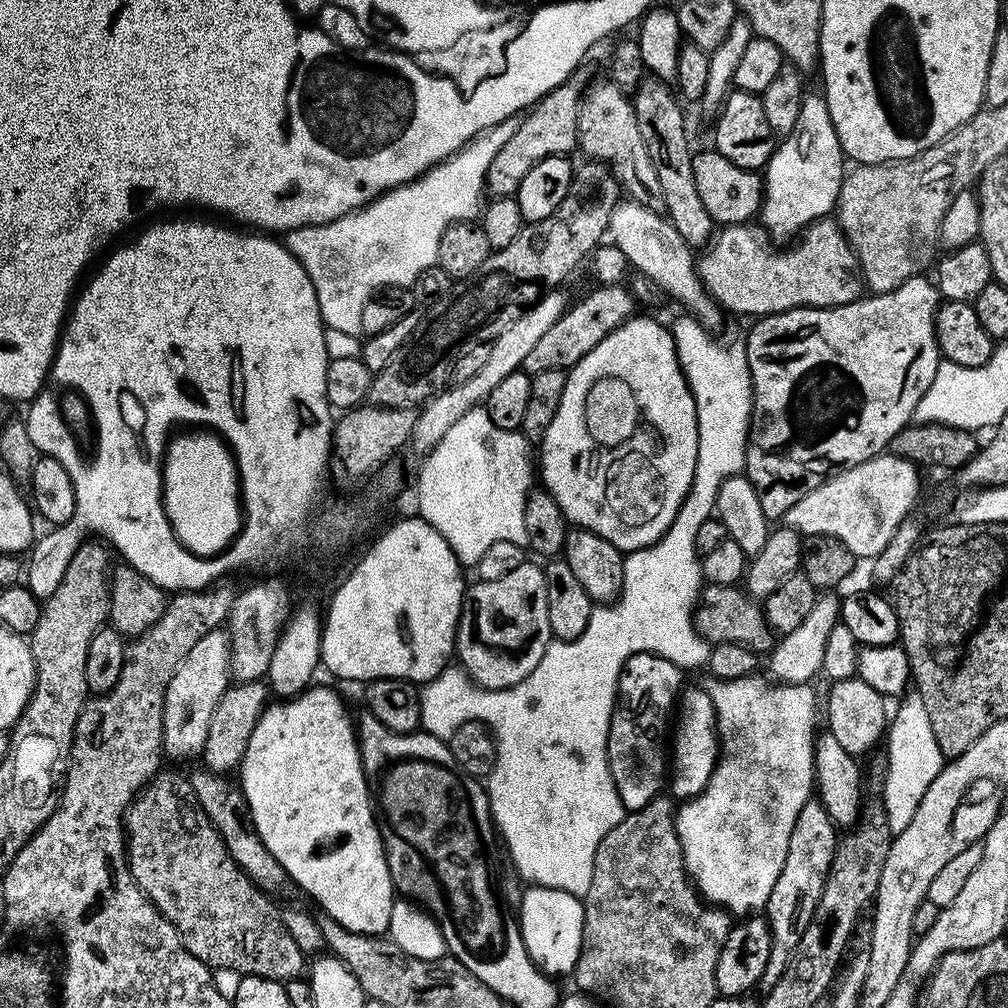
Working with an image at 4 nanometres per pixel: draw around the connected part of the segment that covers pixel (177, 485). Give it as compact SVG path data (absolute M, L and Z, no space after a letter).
M210 430L176 435L165 449L161 500L167 520L184 548L195 556L217 556L243 529L242 485L231 448Z

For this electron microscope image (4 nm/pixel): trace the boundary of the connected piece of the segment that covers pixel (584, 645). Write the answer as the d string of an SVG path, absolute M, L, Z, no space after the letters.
M684 314L684 317L681 318L680 321L677 322L676 325L671 325L670 328L672 334L672 340L676 343L676 357L678 358L678 362L680 363L680 369L684 372L684 380L690 386L690 390L692 391L692 397L694 398L694 402L696 403L696 413L698 414L698 462L696 463L696 469L694 470L694 482L692 483L692 488L686 494L686 498L682 502L682 506L678 510L678 514L674 518L674 522L670 526L670 530L668 533L665 534L663 538L661 538L657 544L652 544L649 548L639 548L636 552L629 552L624 557L624 584L620 587L620 594L616 597L615 601L610 604L605 604L603 606L596 606L594 607L594 602L590 598L590 594L586 594L586 590L582 590L582 582L578 582L578 577L570 571L570 566L568 565L565 560L562 558L552 558L547 561L543 565L544 569L544 576L548 580L548 585L546 586L546 598L548 599L548 613L550 614L550 630L552 631L553 639L551 642L548 643L546 646L546 650L542 654L542 658L538 662L538 666L534 666L534 670L530 674L526 674L526 678L522 678L522 682L518 682L512 688L482 688L478 684L472 683L470 677L468 677L467 672L464 671L463 668L459 666L449 666L444 669L443 672L439 672L435 676L434 679L427 681L420 688L420 728L423 731L427 732L429 736L438 736L441 738L447 738L454 734L454 730L458 730L458 726L462 726L462 722L466 722L467 720L477 720L478 722L482 722L488 727L489 732L492 733L492 737L496 739L496 765L492 767L492 772L486 778L486 791L488 794L488 807L492 809L492 823L494 825L495 831L498 833L499 839L500 836L504 839L504 844L508 847L508 852L512 855L512 864L514 867L520 871L520 876L527 882L529 885L532 886L539 886L541 888L557 888L558 890L566 890L570 894L574 894L575 896L583 897L587 892L590 890L590 878L592 877L592 871L594 870L594 854L598 850L598 842L602 842L602 838L606 838L606 834L610 834L610 830L614 830L614 826L618 826L618 822L622 822L622 818L626 815L626 809L622 806L622 802L618 798L618 790L614 786L614 778L610 774L610 766L608 765L608 731L610 730L610 718L612 717L612 711L614 710L614 706L616 705L616 687L618 686L618 678L620 677L620 672L624 669L624 663L628 661L634 654L638 654L639 652L653 652L655 656L661 656L662 658L666 658L667 660L675 660L678 667L681 670L689 670L688 668L701 668L703 669L705 665L708 663L708 653L710 651L710 645L707 640L704 639L703 636L700 635L699 632L696 631L696 626L694 623L694 609L696 606L696 601L699 597L700 590L702 587L702 564L701 561L698 559L698 553L696 547L694 546L694 534L698 534L698 526L702 526L702 522L706 522L707 520L713 519L715 510L716 510L716 499L718 498L718 490L722 486L722 482L726 482L726 478L730 478L731 476L738 476L744 472L744 455L746 454L746 450L748 449L748 429L750 427L750 417L752 415L752 380L748 377L748 355L744 352L744 344L738 342L738 344L723 344L720 340L715 340L713 333L709 331L709 329L705 328L703 324L700 323L699 320L696 319L695 316L691 314Z

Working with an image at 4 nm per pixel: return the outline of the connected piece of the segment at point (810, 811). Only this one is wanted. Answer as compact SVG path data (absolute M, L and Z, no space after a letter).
M809 798L802 810L798 810L798 822L794 822L794 830L790 830L790 846L786 862L782 866L782 874L778 874L778 882L774 882L774 890L770 890L770 898L766 905L766 919L772 931L772 945L770 960L766 962L766 970L760 978L761 989L772 988L774 982L782 978L782 970L786 970L792 951L796 949L798 942L802 942L802 934L806 934L810 918L814 918L818 898L834 862L837 843L837 825L832 823L830 814L820 804L819 799Z

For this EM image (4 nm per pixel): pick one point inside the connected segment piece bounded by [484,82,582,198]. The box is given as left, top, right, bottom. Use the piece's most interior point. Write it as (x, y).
(550, 129)

